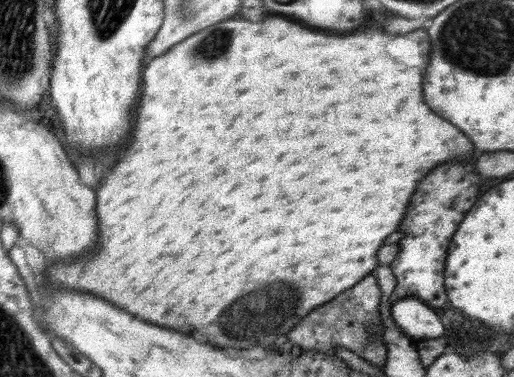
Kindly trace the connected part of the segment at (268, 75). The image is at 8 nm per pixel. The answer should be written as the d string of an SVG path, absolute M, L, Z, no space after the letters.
M269 17L269 19L263 19L263 21L257 21L257 23L253 23L253 21L235 21L235 19L227 19L227 21L225 21L225 20L223 20L223 21L220 21L220 22L217 22L217 23L216 23L216 24L215 24L215 25L213 25L213 27L209 27L209 29L202 29L202 30L201 30L201 31L199 31L199 33L195 33L195 35L191 35L191 37L187 37L187 39L185 39L185 41L181 41L181 43L177 43L177 45L175 45L175 47L173 47L173 49L170 49L170 50L169 50L169 51L166 51L166 52L165 52L165 53L163 53L163 54L161 54L161 55L160 55L160 56L159 56L159 57L154 57L154 58L153 58L153 57L150 57L150 58L149 58L149 59L148 59L148 60L147 60L147 61L146 61L146 62L145 62L145 64L144 64L144 66L143 66L143 68L142 68L142 76L143 76L143 80L142 80L142 81L143 81L143 97L141 97L141 105L137 105L137 121L135 121L135 129L133 129L133 133L131 133L131 139L129 139L129 145L127 145L127 149L123 149L123 153L121 153L121 155L119 155L119 159L117 159L117 165L115 165L115 167L113 167L113 171L111 171L111 173L109 173L109 175L107 175L107 177L105 177L105 179L103 179L103 183L101 183L101 187L99 187L99 189L97 189L97 215L99 215L99 229L101 229L101 241L99 241L99 247L97 247L97 251L95 251L95 253L93 253L93 255L91 255L91 257L85 257L85 259L75 259L75 261L67 261L67 263L57 263L57 265L53 265L53 263L48 263L48 262L47 262L47 269L46 269L46 270L45 270L45 272L44 272L44 274L43 274L43 276L41 276L41 277L40 277L40 278L44 278L44 281L45 281L45 282L47 282L47 284L51 284L51 288L65 288L65 287L69 287L69 289L81 289L81 291L89 291L89 293L95 293L95 295L101 295L101 297L105 297L105 299L107 299L107 301L111 301L111 303L113 303L113 305L117 305L117 307L121 307L121 309L125 309L125 311L129 311L129 313L133 313L133 315L137 315L137 317L141 317L141 319L145 319L145 321L149 321L149 323L155 323L155 325L167 325L167 327L189 327L189 329L197 329L197 331L201 331L201 333L203 333L203 335L205 335L205 337L207 337L207 339L211 339L211 341L213 341L213 345L215 345L215 343L217 343L217 345L225 345L225 347L237 347L237 349L247 349L247 345L253 345L253 347L255 347L255 345L257 345L257 346L259 346L259 345L271 345L271 344L273 344L273 343L274 343L274 342L275 342L275 341L276 341L276 340L277 340L277 339L278 339L278 338L279 338L279 337L281 337L281 336L283 336L283 335L287 335L287 333L288 333L288 331L289 331L289 330L291 330L291 329L292 329L292 328L293 328L293 327L296 327L296 326L297 326L297 325L298 325L298 323L299 323L299 321L301 321L301 319L303 319L303 317L305 317L305 316L306 316L306 315L307 315L307 314L308 314L308 313L309 313L309 312L311 312L311 311L313 311L313 309L315 309L315 308L316 308L316 307L317 307L317 306L320 306L320 305L323 305L323 304L324 304L324 303L327 303L327 302L328 302L328 301L331 301L331 300L332 300L332 299L333 299L333 298L334 298L334 297L337 297L337 295L339 295L339 293L343 293L343 291L345 291L345 290L346 290L346 289L349 289L349 288L350 288L350 287L353 287L353 285L355 285L355 283L357 283L357 281L361 281L361 279L363 279L363 277L365 277L365 275L367 275L367 273L372 273L372 271L373 271L373 269L375 269L375 267L377 267L377 265L379 265L379 263L377 263L377 251L379 251L379 247L381 247L381 245L383 245L383 243L385 243L385 239L387 239L387 237L389 237L389 235L391 235L391 233L395 233L395 231L397 231L397 225L399 225L399 223L401 223L401 219L403 219L403 217L405 217L405 211L407 211L407 205L409 205L409 201L411 201L411 195L413 195L413 193L415 193L415 187L417 187L417 183L419 183L419 181L421 181L421 179L423 179L423 177L425 177L425 175L427 175L427 173L429 173L429 171L433 171L433 169L435 169L435 167L439 167L439 165L445 165L445 163L449 163L449 161L461 161L461 159L463 159L463 161L475 161L475 147L473 147L473 143L471 143L471 141L469 141L469 139L467 139L467 137L465 137L465 135L463 135L463 133L461 133L461 131L459 131L459 129L457 129L457 127L453 127L453 125L451 125L451 123L449 123L449 121L445 121L445 119L443 119L443 117L439 117L439 115L435 115L435 113L433 113L433 111L431 111L431 109L429 109L429 107L427 107L427 105L425 105L425 103L423 103L423 93L421 93L421 81L423 81L423 77L425 77L425 65L429 65L429 33L425 33L425 31L423 31L423 29L419 29L419 31L411 31L411 33L407 33L407 35L399 35L399 33L385 33L385 29L381 29L381 27L377 27L377 25L371 25L371 23L367 23L367 25L363 25L363 27L361 27L361 29L357 29L357 31L351 31L351 33L347 33L347 35L329 35L329 33L319 33L319 31L311 31L311 29L307 29L307 27L303 27L303 25L299 25L299 23L293 23L293 21L287 21L287 19L283 19L283 17Z

